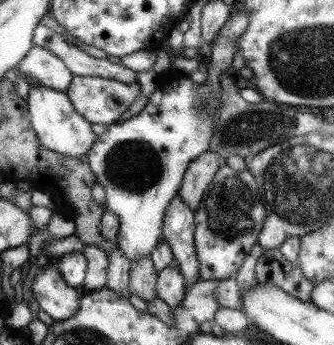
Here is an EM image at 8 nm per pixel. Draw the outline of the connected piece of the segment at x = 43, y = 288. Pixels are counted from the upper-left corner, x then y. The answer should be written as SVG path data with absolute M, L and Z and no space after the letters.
M49 264L35 276L31 290L31 297L39 303L39 308L54 321L65 321L75 315L82 294L79 288L69 286L59 270Z

